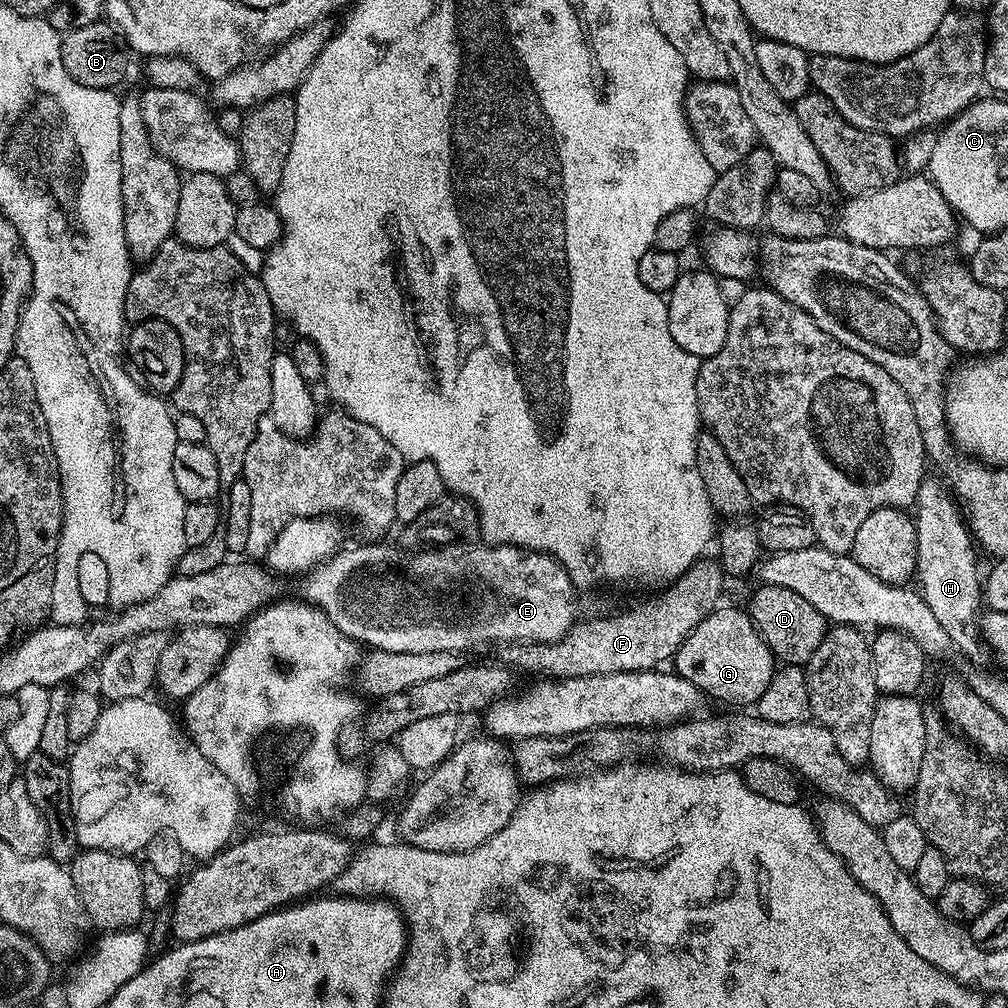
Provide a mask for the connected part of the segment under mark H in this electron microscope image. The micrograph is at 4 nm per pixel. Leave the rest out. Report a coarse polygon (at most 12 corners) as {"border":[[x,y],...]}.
{"border":[[925,478],[916,578],[953,647],[976,656],[982,578],[953,497]]}

